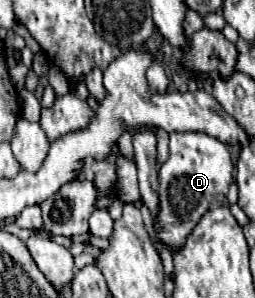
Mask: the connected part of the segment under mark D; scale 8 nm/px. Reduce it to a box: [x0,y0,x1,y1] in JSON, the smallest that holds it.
[155,132,233,250]

